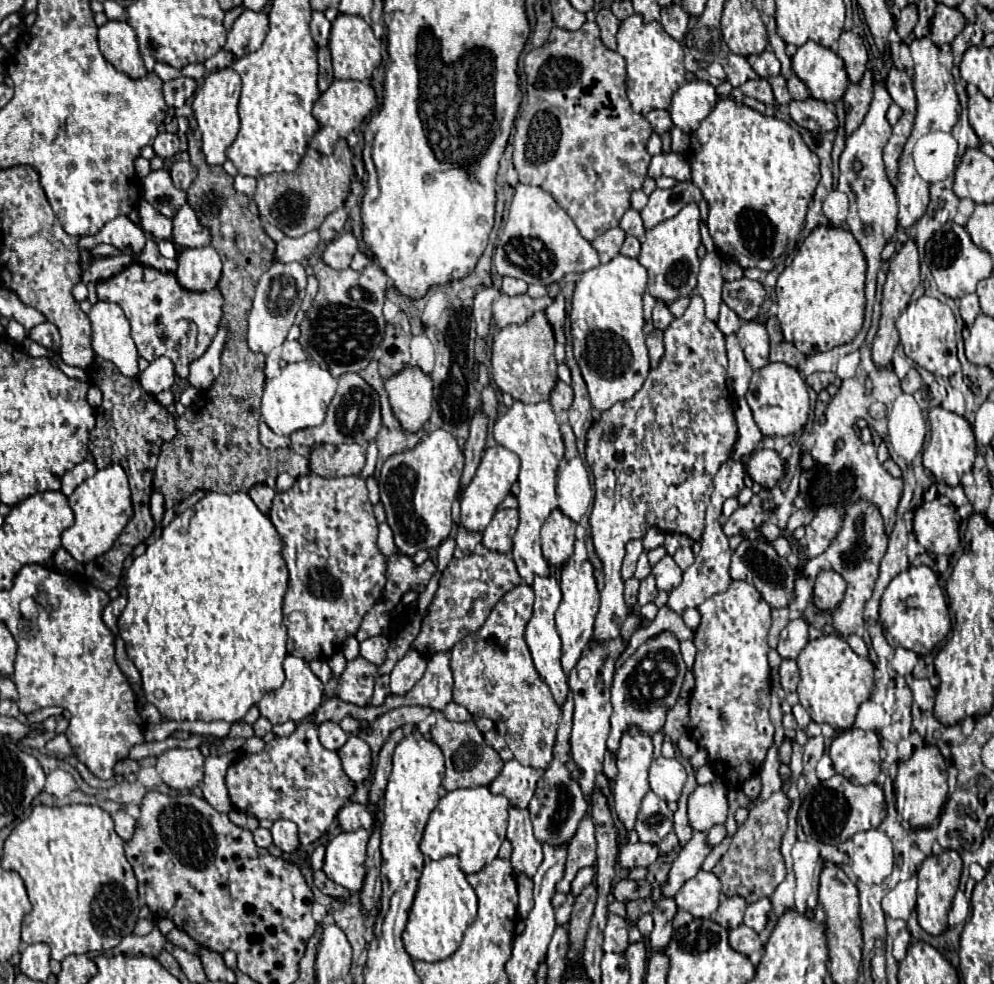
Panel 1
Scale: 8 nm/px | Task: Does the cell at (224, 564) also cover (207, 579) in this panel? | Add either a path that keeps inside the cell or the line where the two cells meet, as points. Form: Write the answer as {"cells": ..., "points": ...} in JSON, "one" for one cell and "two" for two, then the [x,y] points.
{"cells":"one","points":[[214,572]]}

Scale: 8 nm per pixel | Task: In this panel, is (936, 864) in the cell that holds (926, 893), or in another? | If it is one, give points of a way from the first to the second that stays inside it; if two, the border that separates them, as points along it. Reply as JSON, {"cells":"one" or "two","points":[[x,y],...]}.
{"cells":"one","points":[[935,879]]}

